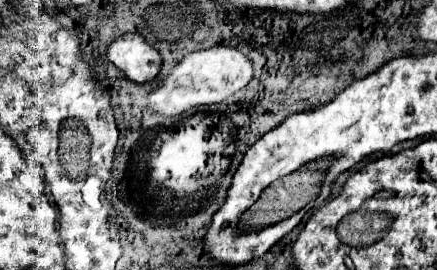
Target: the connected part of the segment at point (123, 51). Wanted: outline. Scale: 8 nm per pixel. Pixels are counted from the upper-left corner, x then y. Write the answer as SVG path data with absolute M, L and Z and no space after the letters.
M125 34L111 42L107 58L133 82L151 82L159 76L163 58L139 34Z

